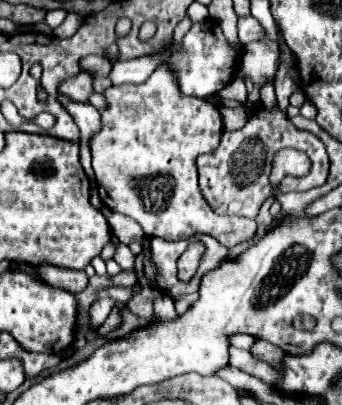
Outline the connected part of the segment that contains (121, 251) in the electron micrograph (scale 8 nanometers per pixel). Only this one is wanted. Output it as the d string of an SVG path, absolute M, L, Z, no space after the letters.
M122 243L117 245L113 259L123 270L134 268L135 258L136 255L132 253L128 245Z

